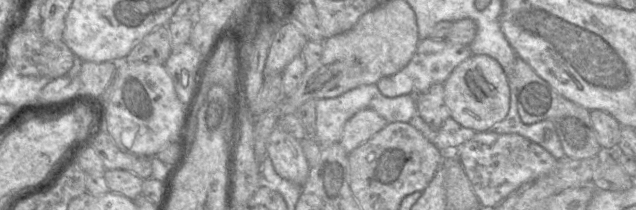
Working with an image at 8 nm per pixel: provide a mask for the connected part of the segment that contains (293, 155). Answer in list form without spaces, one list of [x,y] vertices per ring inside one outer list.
[[[275,126],[268,139],[267,156],[279,176],[301,186],[305,184],[310,165],[299,139]]]

